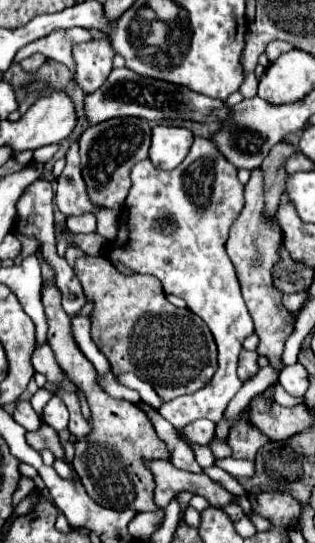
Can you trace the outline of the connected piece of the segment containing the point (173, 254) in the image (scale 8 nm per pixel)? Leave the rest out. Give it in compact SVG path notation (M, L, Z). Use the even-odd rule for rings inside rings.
M195 138L189 156L175 170L159 170L151 164L149 158L143 162L137 162L131 170L131 180L133 180L133 186L129 190L129 196L121 212L119 232L115 236L115 244L111 242L111 246L107 246L107 258L115 266L123 264L135 272L153 274L155 278L159 278L165 294L183 298L187 302L187 308L207 322L219 350L219 356L217 356L219 366L211 382L189 396L181 396L171 402L165 402L157 412L165 420L169 420L175 428L187 426L197 418L207 418L217 424L223 418L223 412L231 402L231 398L243 386L243 382L237 378L237 356L243 348L243 340L253 332L253 320L243 302L235 268L225 252L229 228L245 206L243 184L237 178L237 168L227 158L221 158L221 152L217 150L217 146L213 146L213 140L209 138Z

